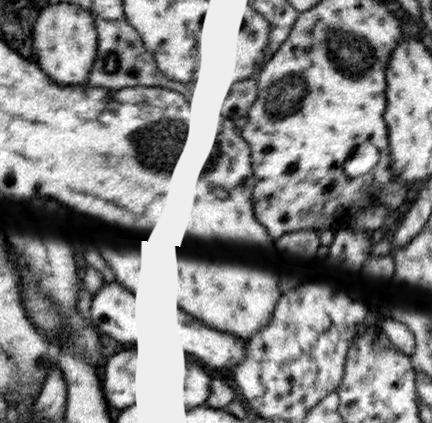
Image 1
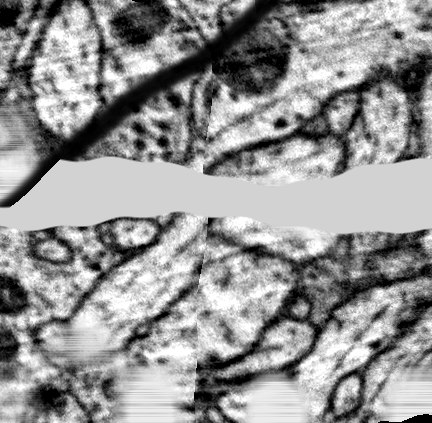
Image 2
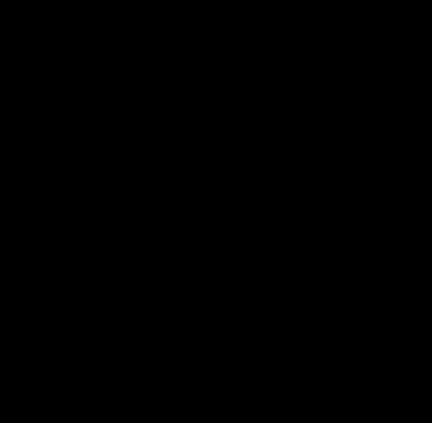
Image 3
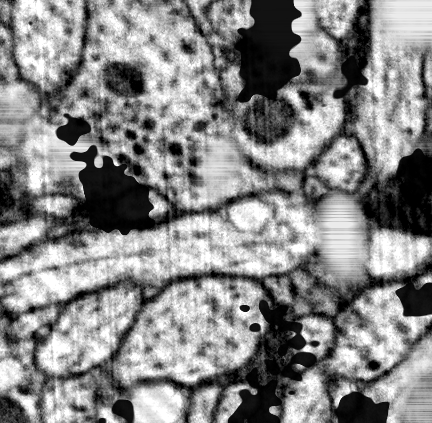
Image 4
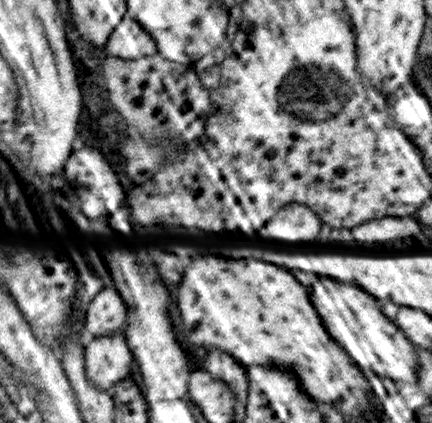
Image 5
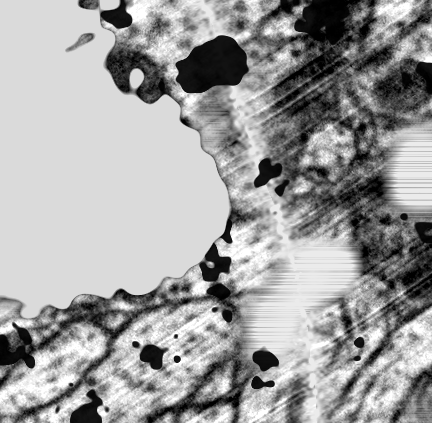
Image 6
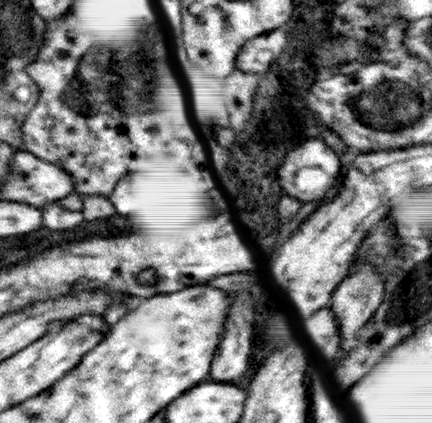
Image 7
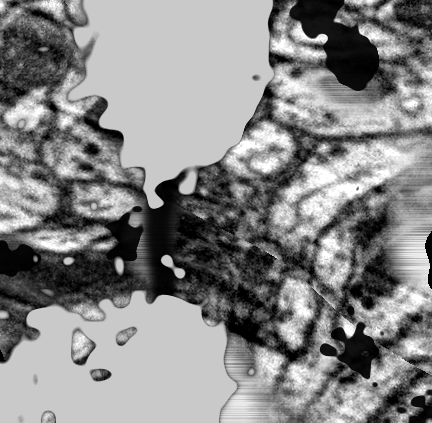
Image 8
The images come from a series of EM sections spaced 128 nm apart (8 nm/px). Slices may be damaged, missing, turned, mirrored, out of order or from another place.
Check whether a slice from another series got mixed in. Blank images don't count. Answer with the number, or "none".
none

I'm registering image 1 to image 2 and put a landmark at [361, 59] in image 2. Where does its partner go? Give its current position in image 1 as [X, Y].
[36, 150]

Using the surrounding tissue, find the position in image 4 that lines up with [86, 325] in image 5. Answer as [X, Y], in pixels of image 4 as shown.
[346, 344]

